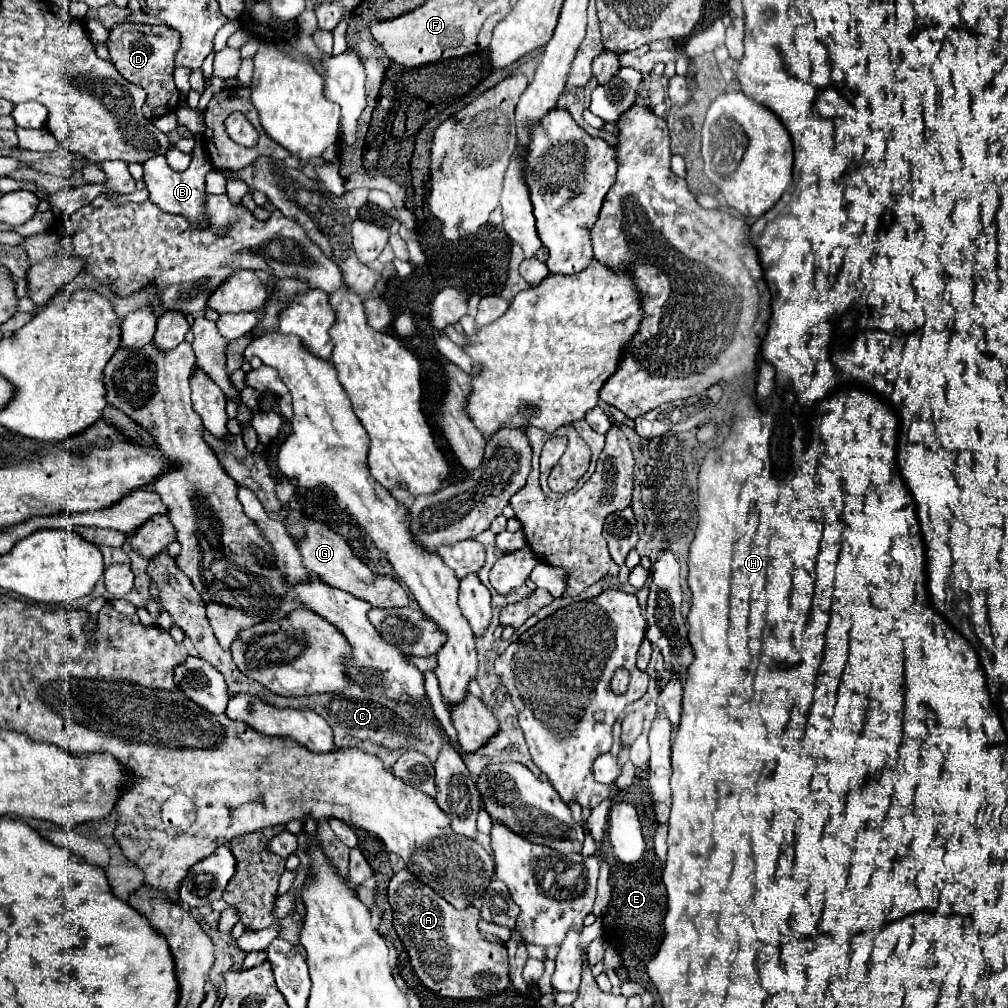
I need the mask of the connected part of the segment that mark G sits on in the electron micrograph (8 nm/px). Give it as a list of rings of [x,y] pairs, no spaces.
[[[302,516],[300,524],[304,526],[304,538],[300,538],[300,542],[296,542],[298,552],[302,556],[304,566],[316,574],[320,580],[324,580],[326,584],[338,588],[338,590],[346,590],[354,596],[360,596],[362,600],[368,600],[372,606],[378,608],[394,608],[394,606],[408,606],[408,594],[404,592],[402,584],[392,578],[392,576],[384,576],[384,574],[372,574],[372,570],[368,568],[368,564],[364,564],[346,544],[344,538],[340,538],[330,526],[326,526],[324,522],[312,520]]]

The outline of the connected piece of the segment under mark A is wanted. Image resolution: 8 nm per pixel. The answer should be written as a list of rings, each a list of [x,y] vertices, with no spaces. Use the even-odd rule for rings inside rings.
[[[402,868],[398,870],[388,886],[388,902],[394,912],[394,930],[400,936],[404,948],[408,950],[410,964],[420,978],[420,982],[430,988],[434,994],[444,996],[444,998],[480,998],[480,996],[490,996],[496,992],[504,992],[504,988],[510,986],[508,978],[508,950],[502,942],[490,942],[482,938],[478,932],[476,920],[480,912],[474,906],[468,906],[466,910],[456,910],[450,906],[438,892],[434,892],[428,884],[416,880],[416,876],[408,870]]]

